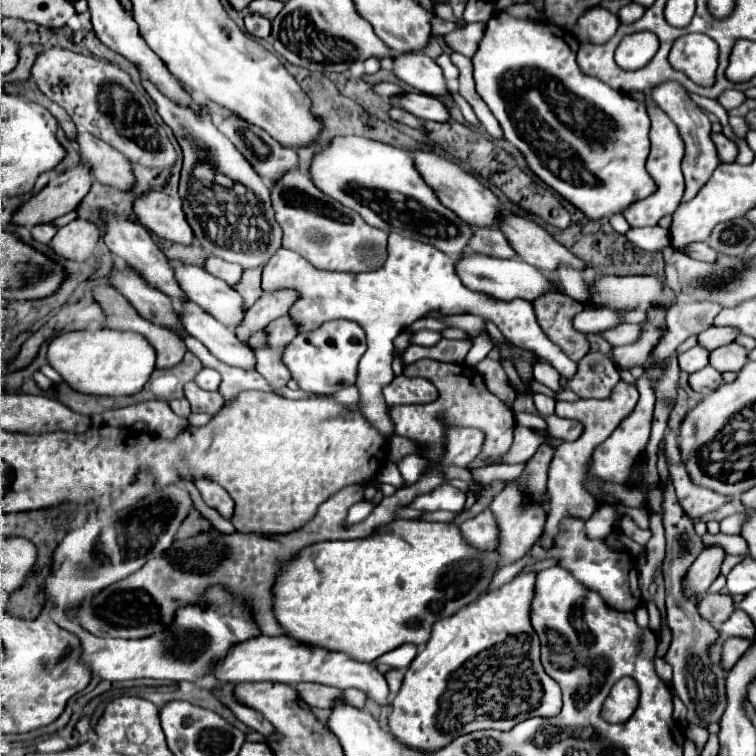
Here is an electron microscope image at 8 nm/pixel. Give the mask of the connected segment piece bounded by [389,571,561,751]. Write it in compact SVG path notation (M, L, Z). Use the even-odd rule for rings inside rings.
M537 571L517 575L511 583L485 593L477 601L461 607L447 619L439 619L433 625L431 639L425 649L417 653L405 671L403 685L393 699L393 711L389 715L391 733L401 743L425 751L441 749L455 737L481 729L509 731L517 723L529 717L549 717L561 711L561 689L543 671L539 661L539 637L531 625L531 601L535 597Z

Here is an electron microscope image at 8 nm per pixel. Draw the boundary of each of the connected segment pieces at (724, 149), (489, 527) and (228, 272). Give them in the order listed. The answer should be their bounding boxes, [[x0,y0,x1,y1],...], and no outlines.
[[711,133,737,163],[461,509,499,551],[203,255,241,285]]

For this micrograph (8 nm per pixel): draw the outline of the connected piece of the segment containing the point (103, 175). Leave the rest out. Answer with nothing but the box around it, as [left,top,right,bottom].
[77,133,133,189]

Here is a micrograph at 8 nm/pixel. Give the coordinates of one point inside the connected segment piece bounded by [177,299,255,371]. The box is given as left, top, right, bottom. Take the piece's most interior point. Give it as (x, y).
(220, 339)

